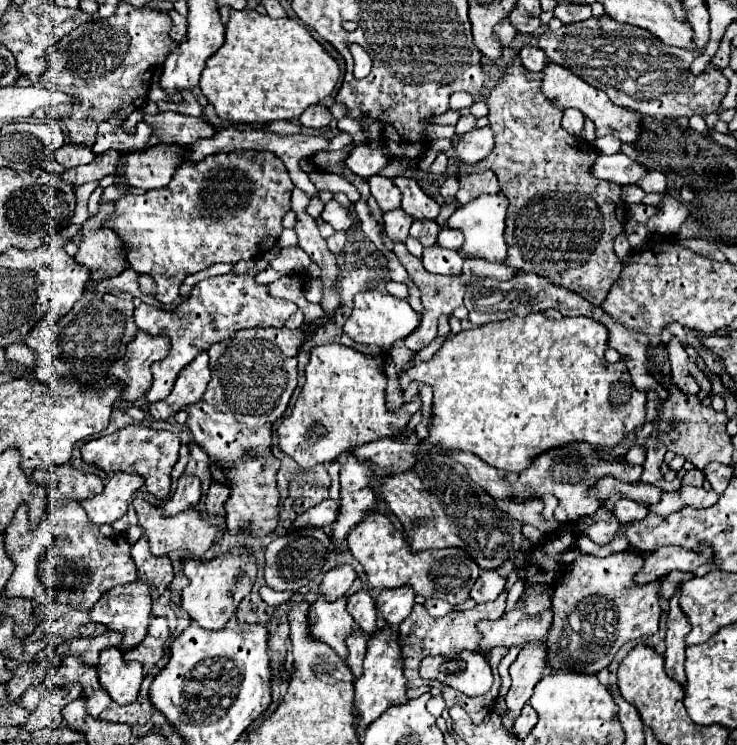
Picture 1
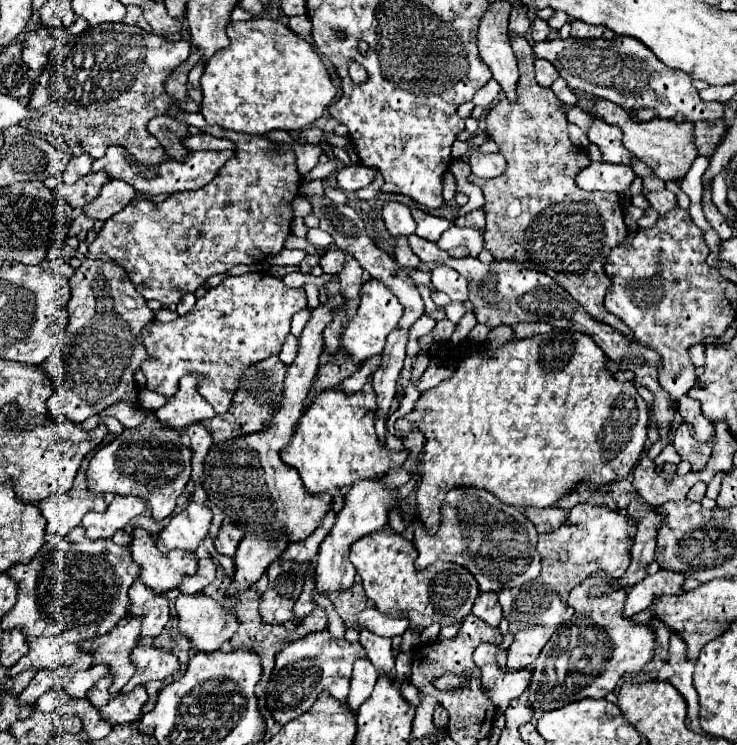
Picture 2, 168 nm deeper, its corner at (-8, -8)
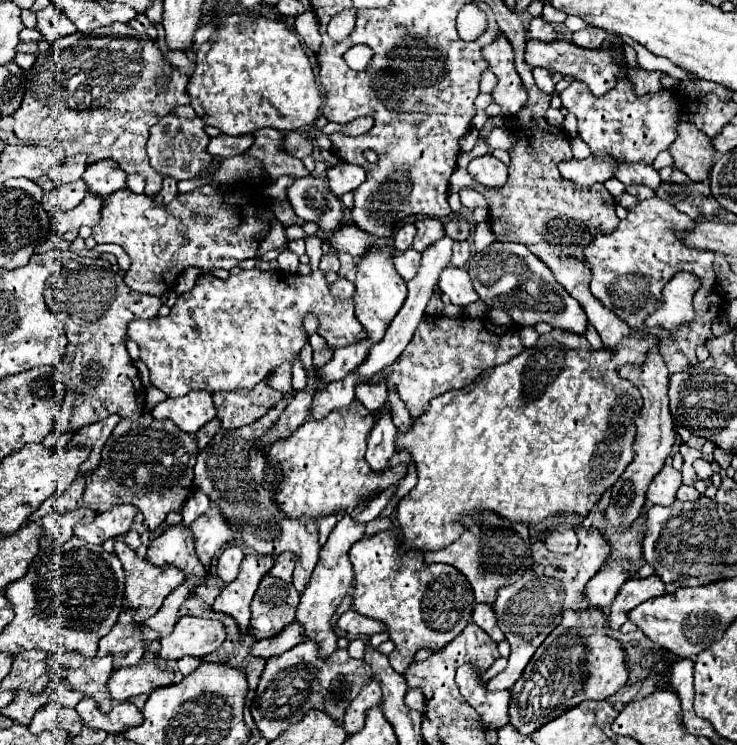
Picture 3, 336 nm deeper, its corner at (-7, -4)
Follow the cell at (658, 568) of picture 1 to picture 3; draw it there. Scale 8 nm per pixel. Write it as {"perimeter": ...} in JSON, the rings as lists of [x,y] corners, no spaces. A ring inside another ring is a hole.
{"perimeter":[[[653,575],[653,577],[647,577],[647,579],[629,579],[625,581],[625,585],[619,589],[617,597],[613,599],[611,603],[611,611],[609,611],[609,627],[611,629],[619,629],[625,621],[627,621],[627,613],[653,599],[653,597],[659,597],[665,593],[665,583]]]}

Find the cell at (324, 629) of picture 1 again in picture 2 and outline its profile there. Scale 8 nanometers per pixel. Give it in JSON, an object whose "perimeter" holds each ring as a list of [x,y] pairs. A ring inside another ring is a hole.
{"perimeter":[[[328,629],[320,633],[308,633],[308,637],[302,637],[300,641],[292,641],[292,645],[286,645],[276,655],[276,667],[266,687],[266,701],[274,719],[284,725],[300,717],[314,705],[320,691],[330,691],[332,697],[346,703],[352,665],[360,657],[364,657],[364,647],[358,641],[350,643],[346,639],[336,639],[330,635]]]}

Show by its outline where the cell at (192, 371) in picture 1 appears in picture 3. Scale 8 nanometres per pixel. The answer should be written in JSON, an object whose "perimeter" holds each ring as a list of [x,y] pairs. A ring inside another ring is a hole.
{"perimeter":[[[193,391],[177,399],[165,399],[151,411],[155,419],[169,419],[185,433],[197,433],[205,423],[215,419],[215,405],[211,393]]]}

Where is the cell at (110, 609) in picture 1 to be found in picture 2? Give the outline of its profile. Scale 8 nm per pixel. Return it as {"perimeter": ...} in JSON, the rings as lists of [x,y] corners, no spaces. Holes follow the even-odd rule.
{"perimeter":[[[128,617],[126,621],[116,625],[112,633],[80,643],[86,651],[94,653],[92,665],[98,665],[98,663],[110,665],[110,671],[114,673],[112,695],[118,695],[120,689],[130,681],[132,673],[136,673],[136,665],[132,665],[130,655],[132,655],[132,649],[138,645],[140,625],[142,625],[142,617]]]}

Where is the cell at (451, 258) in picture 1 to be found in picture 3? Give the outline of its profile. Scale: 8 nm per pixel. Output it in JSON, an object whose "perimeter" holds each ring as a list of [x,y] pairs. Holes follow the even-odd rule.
{"perimeter":[[[449,265],[447,269],[443,269],[437,287],[451,299],[453,305],[459,305],[459,307],[465,307],[465,305],[479,299],[473,285],[471,285],[469,273],[459,267]]]}

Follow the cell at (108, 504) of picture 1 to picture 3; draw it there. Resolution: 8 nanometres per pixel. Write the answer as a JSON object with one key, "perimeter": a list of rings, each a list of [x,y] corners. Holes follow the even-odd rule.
{"perimeter":[[[117,505],[101,515],[97,515],[93,519],[93,523],[89,523],[89,525],[81,525],[81,523],[75,525],[73,535],[87,543],[101,545],[107,539],[125,535],[131,529],[135,515],[137,515],[137,511],[131,505]]]}

